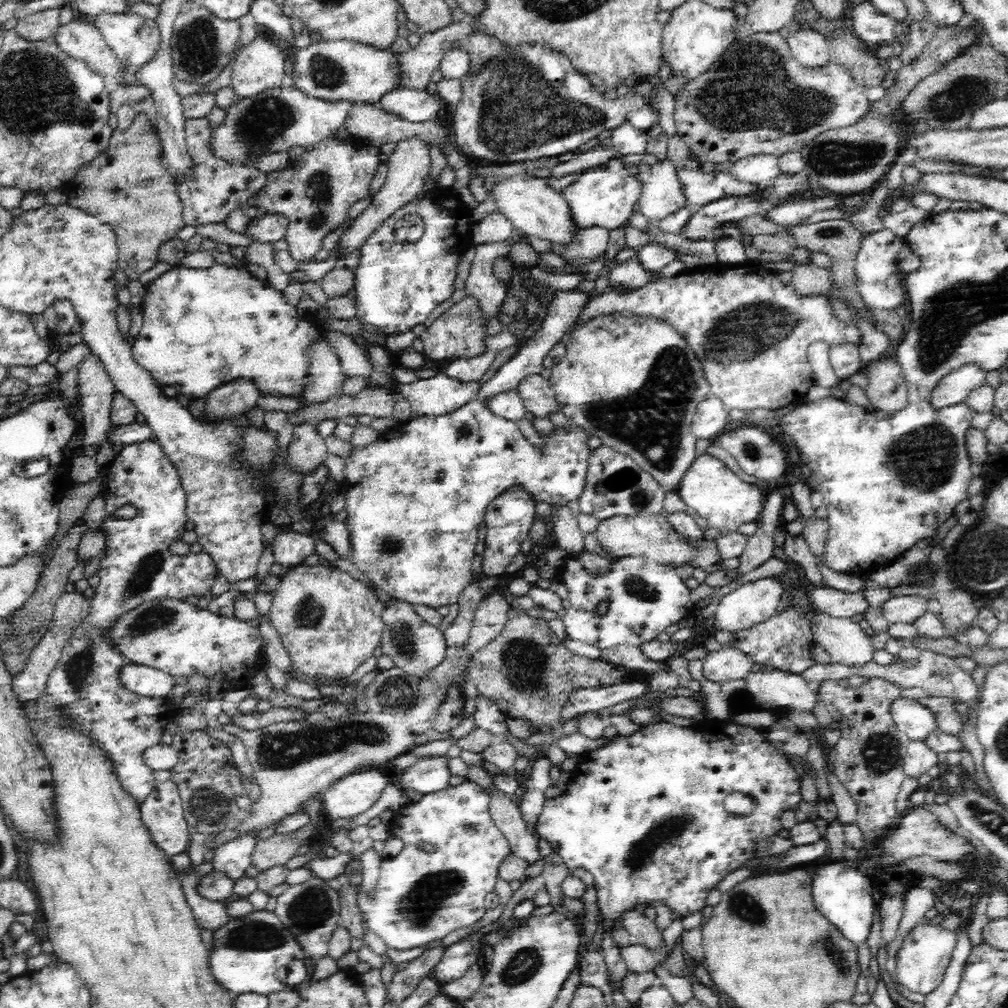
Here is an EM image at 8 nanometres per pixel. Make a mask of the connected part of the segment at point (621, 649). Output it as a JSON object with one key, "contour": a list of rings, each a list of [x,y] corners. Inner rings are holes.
{"contour":[[[618,645],[612,649],[602,649],[601,659],[612,663],[614,666],[622,666],[634,668],[635,670],[643,671],[649,675],[662,672],[667,668],[670,669],[670,664],[663,662],[654,662],[649,660],[643,653],[640,646]]]}

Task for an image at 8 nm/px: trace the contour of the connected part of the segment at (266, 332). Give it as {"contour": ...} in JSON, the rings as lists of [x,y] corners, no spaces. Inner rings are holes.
{"contour":[[[224,263],[213,264],[210,268],[196,270],[194,268],[186,268],[173,265],[173,267],[161,275],[161,277],[152,280],[145,284],[146,295],[141,307],[143,315],[143,325],[138,334],[134,338],[130,338],[130,354],[140,367],[148,371],[149,376],[153,378],[153,382],[159,386],[170,385],[174,386],[180,395],[187,396],[189,399],[199,399],[201,396],[208,395],[215,388],[218,388],[224,383],[230,383],[236,379],[248,379],[256,386],[260,396],[265,394],[276,396],[296,397],[300,392],[306,390],[306,386],[310,384],[310,346],[320,342],[323,331],[320,328],[318,318],[314,318],[312,322],[302,322],[300,314],[298,314],[297,306],[291,306],[284,300],[282,291],[274,290],[270,286],[267,279],[260,280],[254,277],[250,271],[244,266],[229,266]]]}

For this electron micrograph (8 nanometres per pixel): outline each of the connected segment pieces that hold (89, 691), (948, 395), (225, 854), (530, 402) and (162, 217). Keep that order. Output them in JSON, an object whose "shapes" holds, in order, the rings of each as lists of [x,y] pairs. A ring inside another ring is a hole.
{"shapes":[[[[149,439],[124,446],[105,467],[100,495],[106,502],[108,517],[104,518],[100,528],[106,535],[105,554],[97,573],[100,582],[91,598],[88,616],[66,642],[45,687],[68,708],[69,718],[81,722],[82,729],[90,729],[92,739],[110,756],[120,785],[140,805],[157,784],[154,771],[144,762],[144,750],[161,743],[162,734],[176,708],[168,699],[138,696],[124,687],[121,674],[127,658],[120,653],[110,630],[124,614],[146,600],[185,601],[188,596],[204,596],[219,574],[208,553],[190,552],[185,558],[170,551],[170,544],[186,532],[184,526],[188,515],[186,495],[180,486],[180,478],[177,478],[177,470],[164,453],[157,441]],[[126,504],[136,506],[137,515],[130,519],[116,517],[114,512]]],[[[964,366],[947,374],[930,392],[930,405],[939,409],[965,402],[969,392],[985,382],[986,373],[978,366]]],[[[254,832],[217,846],[212,858],[213,870],[224,872],[224,875],[228,875],[234,882],[240,879],[244,870],[250,866],[252,852],[259,841],[256,835],[257,832]]],[[[538,374],[524,376],[516,386],[527,412],[532,412],[538,418],[550,418],[550,414],[558,412],[560,405],[556,402],[556,395],[548,384],[548,379]]],[[[138,111],[126,130],[113,129],[108,148],[96,156],[95,160],[80,168],[69,189],[69,200],[66,202],[69,207],[80,208],[89,215],[97,216],[117,235],[118,266],[130,281],[140,278],[146,270],[150,270],[159,261],[160,248],[175,239],[178,231],[187,226],[181,218],[182,207],[178,201],[176,181],[163,164],[162,148],[153,122]]]]}

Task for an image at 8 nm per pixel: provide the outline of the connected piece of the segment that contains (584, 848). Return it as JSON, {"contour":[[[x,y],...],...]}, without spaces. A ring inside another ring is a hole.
{"contour":[[[658,719],[656,722],[650,722],[648,725],[636,730],[630,736],[616,735],[612,741],[603,747],[596,748],[588,753],[580,756],[578,768],[576,768],[574,780],[568,784],[566,792],[562,796],[556,798],[545,799],[540,804],[542,812],[537,820],[537,832],[540,837],[550,842],[553,851],[559,854],[565,862],[565,865],[572,868],[586,868],[594,875],[595,889],[597,890],[597,906],[602,915],[602,928],[605,930],[602,936],[600,951],[604,962],[606,963],[607,972],[609,972],[612,984],[610,986],[620,987],[622,978],[629,972],[622,955],[621,948],[613,942],[609,936],[609,930],[619,920],[626,910],[634,909],[638,903],[662,902],[668,908],[674,908],[684,917],[689,916],[693,912],[700,911],[706,906],[706,897],[708,893],[718,886],[718,883],[730,872],[734,870],[750,866],[752,858],[756,857],[756,848],[758,842],[778,834],[778,830],[782,828],[781,816],[788,808],[794,809],[796,805],[803,800],[801,795],[801,777],[786,757],[787,753],[774,747],[772,743],[764,737],[762,731],[758,731],[755,727],[738,725],[732,721],[725,722],[720,726],[710,725],[707,728],[698,729],[695,727],[682,727],[672,725]],[[722,792],[740,792],[746,794],[753,803],[752,812],[748,816],[739,816],[736,818],[734,814],[728,814],[728,810],[724,812],[722,806]]]}

